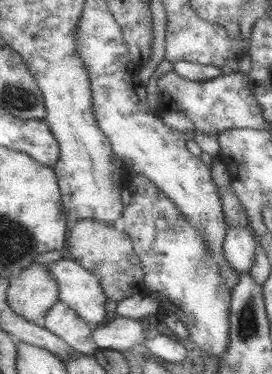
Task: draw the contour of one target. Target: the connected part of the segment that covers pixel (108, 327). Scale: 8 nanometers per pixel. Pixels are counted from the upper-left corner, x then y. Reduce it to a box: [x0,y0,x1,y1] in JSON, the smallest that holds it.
[94,317,148,352]

